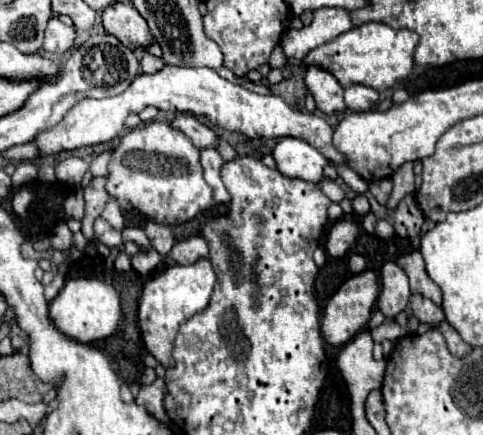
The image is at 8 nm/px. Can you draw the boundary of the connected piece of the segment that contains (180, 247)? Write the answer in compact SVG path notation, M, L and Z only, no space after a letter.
M188 236L172 246L170 256L178 264L190 264L196 262L198 258L208 258L208 246L202 236Z

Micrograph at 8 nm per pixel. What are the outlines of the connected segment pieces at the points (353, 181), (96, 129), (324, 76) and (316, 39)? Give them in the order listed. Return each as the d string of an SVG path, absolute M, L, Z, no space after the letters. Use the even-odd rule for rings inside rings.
M336 166L338 174L342 176L342 180L348 184L348 186L359 194L364 194L368 190L368 183L363 180L362 177L358 176L352 168L348 166Z
M164 66L154 74L140 74L128 86L128 90L124 90L118 96L78 102L78 106L74 106L58 126L38 134L38 138L34 138L34 144L44 156L44 154L58 154L62 150L76 150L82 146L110 142L122 132L128 114L138 114L146 106L154 106L158 110L190 112L196 116L206 116L212 124L218 124L230 132L240 132L248 138L284 138L284 136L300 138L310 146L314 146L320 154L324 154L332 164L346 164L344 154L338 152L338 148L332 144L334 130L324 118L312 112L306 114L298 112L290 108L280 96L274 94L260 96L256 92L250 92L240 84L228 82L210 68L184 68L184 66Z
M312 64L312 66L308 66L304 80L306 80L306 86L316 100L318 110L322 110L326 114L346 110L346 104L342 98L344 88L338 84L338 80L328 70Z
M318 8L314 10L314 22L302 30L286 30L282 34L282 48L286 56L304 58L310 50L330 42L338 34L352 28L350 12L344 8Z

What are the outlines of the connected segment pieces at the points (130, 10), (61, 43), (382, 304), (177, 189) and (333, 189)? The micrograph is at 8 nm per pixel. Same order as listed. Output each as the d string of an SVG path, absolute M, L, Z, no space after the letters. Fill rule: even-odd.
M116 2L102 10L104 30L116 36L122 44L134 48L146 48L154 42L146 20L130 2Z
M54 16L54 18L50 18L50 22L46 26L42 48L46 52L52 52L52 54L64 54L72 48L74 38L76 38L74 26L66 26Z
M394 262L384 264L380 270L380 286L382 290L378 296L378 308L386 316L396 316L398 312L402 312L410 298L406 272Z
M166 122L144 124L120 140L110 160L106 190L118 200L122 210L140 210L148 218L158 214L170 224L186 222L212 206L212 190L202 178L198 148Z
M324 178L324 180L322 180L322 188L324 188L324 194L326 194L332 202L340 202L340 200L344 200L344 196L346 196L344 188L342 188L340 184L336 184L334 180L330 180L330 178Z

